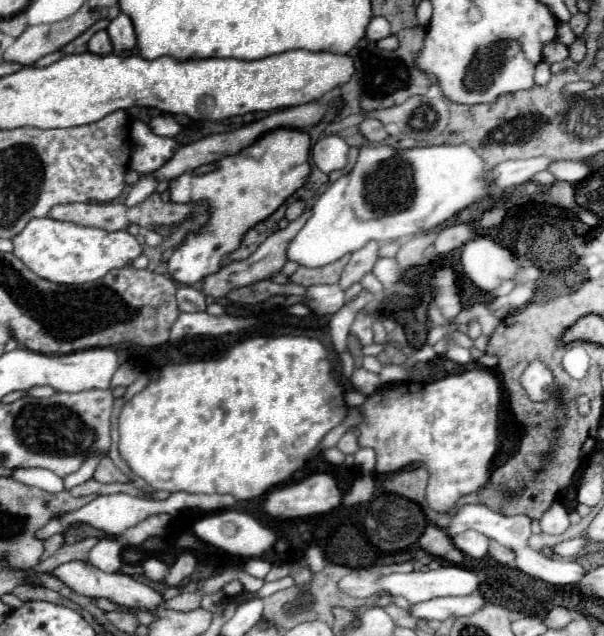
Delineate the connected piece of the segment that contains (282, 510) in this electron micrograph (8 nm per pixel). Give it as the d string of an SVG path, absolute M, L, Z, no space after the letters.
M317 472L297 484L281 486L267 494L263 510L275 518L305 518L327 514L341 504L333 476Z

